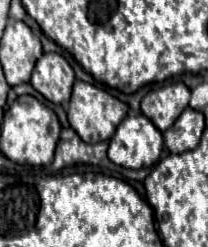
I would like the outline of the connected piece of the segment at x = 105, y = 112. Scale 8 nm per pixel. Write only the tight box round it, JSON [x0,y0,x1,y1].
[69,80,129,144]

